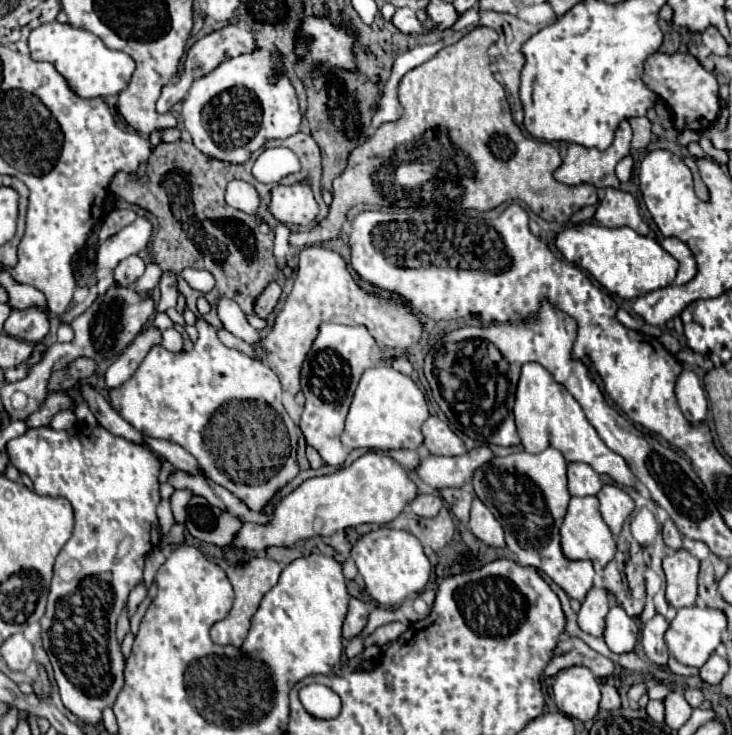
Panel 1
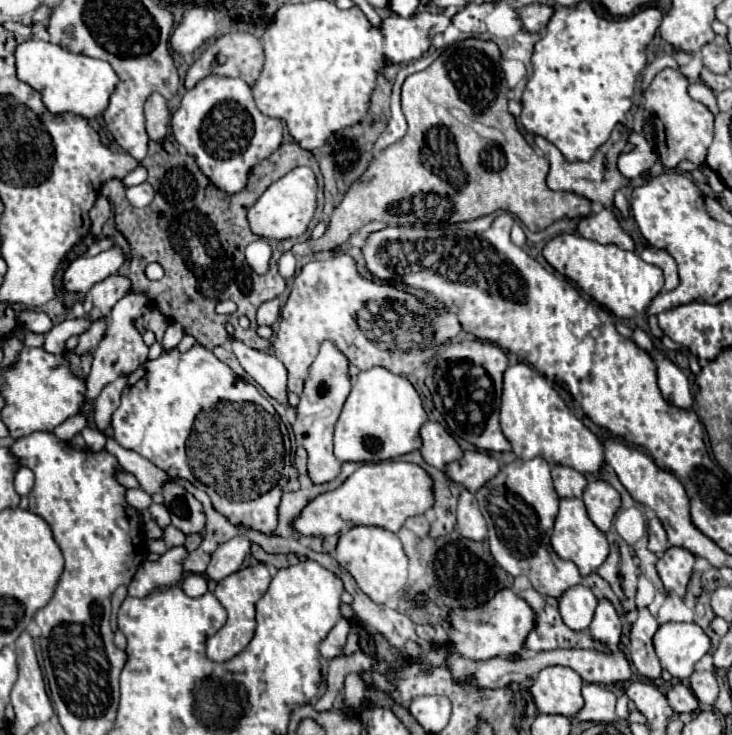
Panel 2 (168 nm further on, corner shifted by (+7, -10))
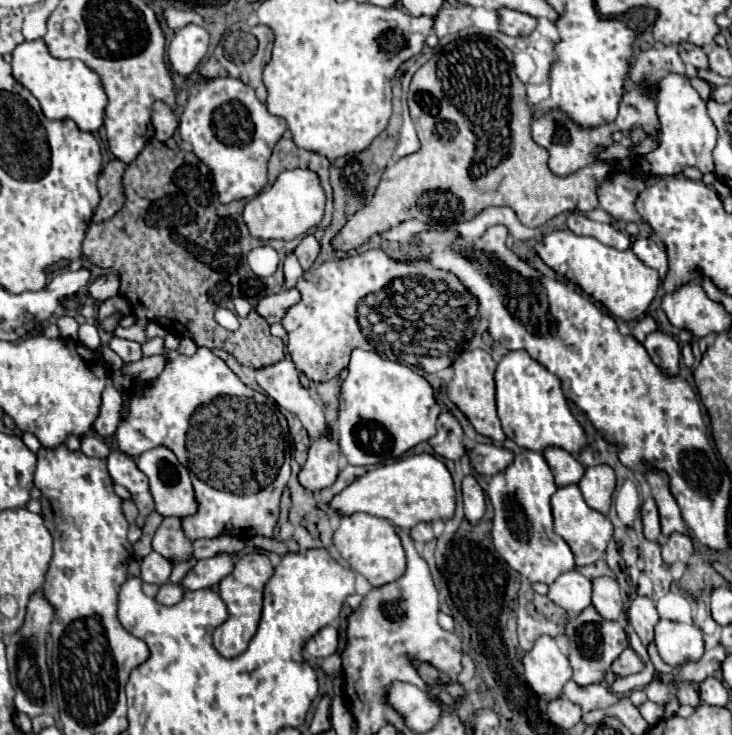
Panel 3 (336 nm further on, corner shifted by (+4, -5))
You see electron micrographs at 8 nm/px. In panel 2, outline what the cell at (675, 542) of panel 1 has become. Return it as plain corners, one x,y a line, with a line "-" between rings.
657,518
649,520
649,550
655,554
663,554
669,548
667,534

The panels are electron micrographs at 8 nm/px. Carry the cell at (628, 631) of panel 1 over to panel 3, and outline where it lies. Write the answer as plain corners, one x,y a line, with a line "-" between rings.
598,577
592,581
592,589
592,605
596,611
608,621
618,621
622,615
622,597
618,583
612,577

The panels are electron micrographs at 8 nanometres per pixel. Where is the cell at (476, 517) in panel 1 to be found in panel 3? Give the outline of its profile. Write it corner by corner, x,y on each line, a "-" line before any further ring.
466,475
462,481
462,499
464,499
464,515
472,525
478,525
480,519
484,517
486,501
484,501
484,491
478,485
474,475

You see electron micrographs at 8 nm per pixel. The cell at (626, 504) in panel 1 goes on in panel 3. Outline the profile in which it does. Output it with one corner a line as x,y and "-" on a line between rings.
608,465
588,467
584,477
580,479
578,487
580,487
588,507
608,515
610,505
612,505
612,493
616,489
616,475
614,475
612,467
608,467

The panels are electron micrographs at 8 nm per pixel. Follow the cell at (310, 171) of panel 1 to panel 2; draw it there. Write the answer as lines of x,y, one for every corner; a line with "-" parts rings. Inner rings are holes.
149,142
147,156
139,162
147,170
147,180
155,188
155,198
145,208
135,208
125,202
125,186
121,182
107,180
101,186
101,194
109,198
115,206
115,228
125,236
131,248
131,260
127,278
131,280
131,290
145,294
165,318
179,322
185,334
193,336
201,346
213,350
231,340
241,340
249,348
267,350
269,340
259,338
255,312
259,304
279,296
285,290
285,280
277,270
277,260
291,246
285,246
277,240
269,240
273,248
271,270
265,276
255,274
245,262
245,246
257,236
249,230
247,210
257,202
257,198
281,176
297,166
309,166
321,184
321,174
315,156
309,150
297,146
297,142
281,144
269,158
255,166
249,176
249,186
241,194
225,194
217,190
205,174
197,168
195,160
189,154
167,154
159,142
-
159,262
165,270
165,276
157,282
151,282
145,276
145,266
-
221,300
233,300
237,304
235,314
217,314
215,306
-
247,316
251,320
249,330
239,326
239,318
-
225,322
235,326
235,334
225,334

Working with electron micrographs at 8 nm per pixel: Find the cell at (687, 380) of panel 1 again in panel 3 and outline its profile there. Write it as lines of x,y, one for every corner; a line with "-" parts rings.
654,331
646,337
644,347
648,349
648,355
660,371
664,371
670,377
676,377
680,373
680,347
674,337
662,331

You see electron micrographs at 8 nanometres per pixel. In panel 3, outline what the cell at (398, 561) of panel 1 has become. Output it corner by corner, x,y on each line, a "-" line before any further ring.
354,513
340,517
340,527
334,533
334,547
340,557
360,575
364,575
372,587
380,587
396,581
396,577
404,575
406,569
406,553
396,533
396,527
388,519
380,519
368,513

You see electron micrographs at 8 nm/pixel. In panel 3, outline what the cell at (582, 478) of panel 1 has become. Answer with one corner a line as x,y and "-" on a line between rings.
550,447
544,451
544,459
550,465
550,469
554,473
554,481
558,487
574,485
584,475
584,467
576,461
576,457
572,453
568,453
564,449

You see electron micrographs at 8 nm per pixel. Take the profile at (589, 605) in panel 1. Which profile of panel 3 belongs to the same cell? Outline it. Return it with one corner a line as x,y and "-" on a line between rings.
574,569
574,571
562,573
550,585
548,597
570,615
576,615
576,613
582,613
588,605
592,605
592,583
590,579
586,579

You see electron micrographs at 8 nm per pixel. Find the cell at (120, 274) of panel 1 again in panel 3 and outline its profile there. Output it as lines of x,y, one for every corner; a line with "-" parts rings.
104,275
104,277
96,279
90,285
90,295
96,301
106,301
106,299
118,297
120,295
120,277
118,275

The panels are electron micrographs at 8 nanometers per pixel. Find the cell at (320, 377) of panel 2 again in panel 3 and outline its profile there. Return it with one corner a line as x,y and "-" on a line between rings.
332,435
314,439
310,443
308,459
298,475
298,481
312,493
330,487
338,477
338,461
340,461
340,445

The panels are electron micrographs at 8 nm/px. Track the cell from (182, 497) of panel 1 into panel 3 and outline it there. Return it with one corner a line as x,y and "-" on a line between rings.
166,517
162,521
162,525
158,527
158,531
152,539
152,549
158,551
160,555
172,559
174,563
190,559
192,541
188,537
184,537
182,521
178,517

